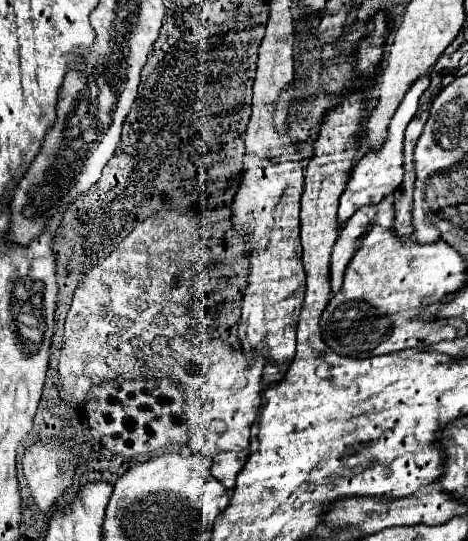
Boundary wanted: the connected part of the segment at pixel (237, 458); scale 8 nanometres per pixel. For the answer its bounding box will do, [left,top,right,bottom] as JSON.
[212,450,250,490]

